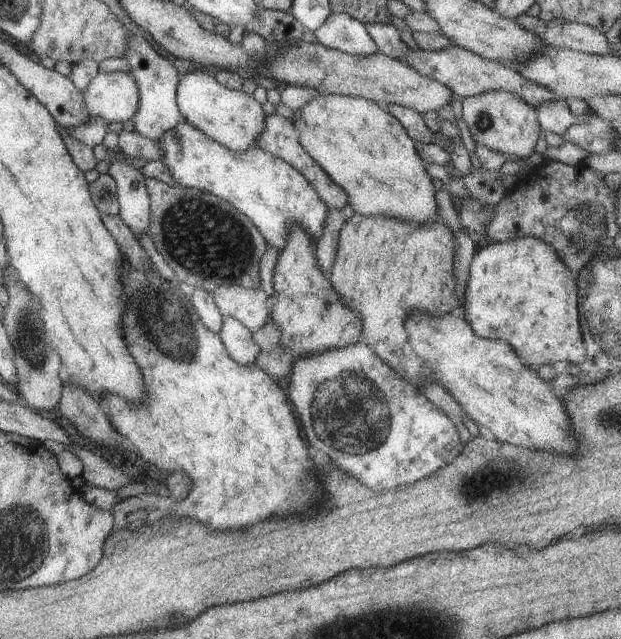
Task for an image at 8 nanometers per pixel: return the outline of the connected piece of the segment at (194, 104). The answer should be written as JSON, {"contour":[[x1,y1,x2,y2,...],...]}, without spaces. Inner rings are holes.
{"contour":[[197,70,180,76,176,92,177,104,183,120,233,150,245,152,253,144,257,145,259,134,265,130,265,112,253,95,225,88,213,75,205,70]]}

